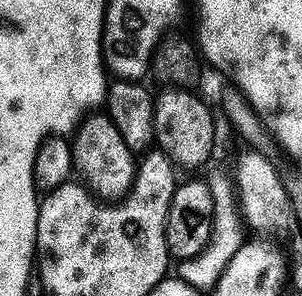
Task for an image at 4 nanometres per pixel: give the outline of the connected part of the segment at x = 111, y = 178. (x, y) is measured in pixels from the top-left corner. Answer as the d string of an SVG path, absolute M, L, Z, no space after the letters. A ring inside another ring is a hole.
M97 113L86 118L76 132L75 140L77 139L77 143L72 144L73 165L80 182L98 200L121 201L132 191L139 167L135 162L134 151L123 141L123 137L112 118L108 114L101 114Z

